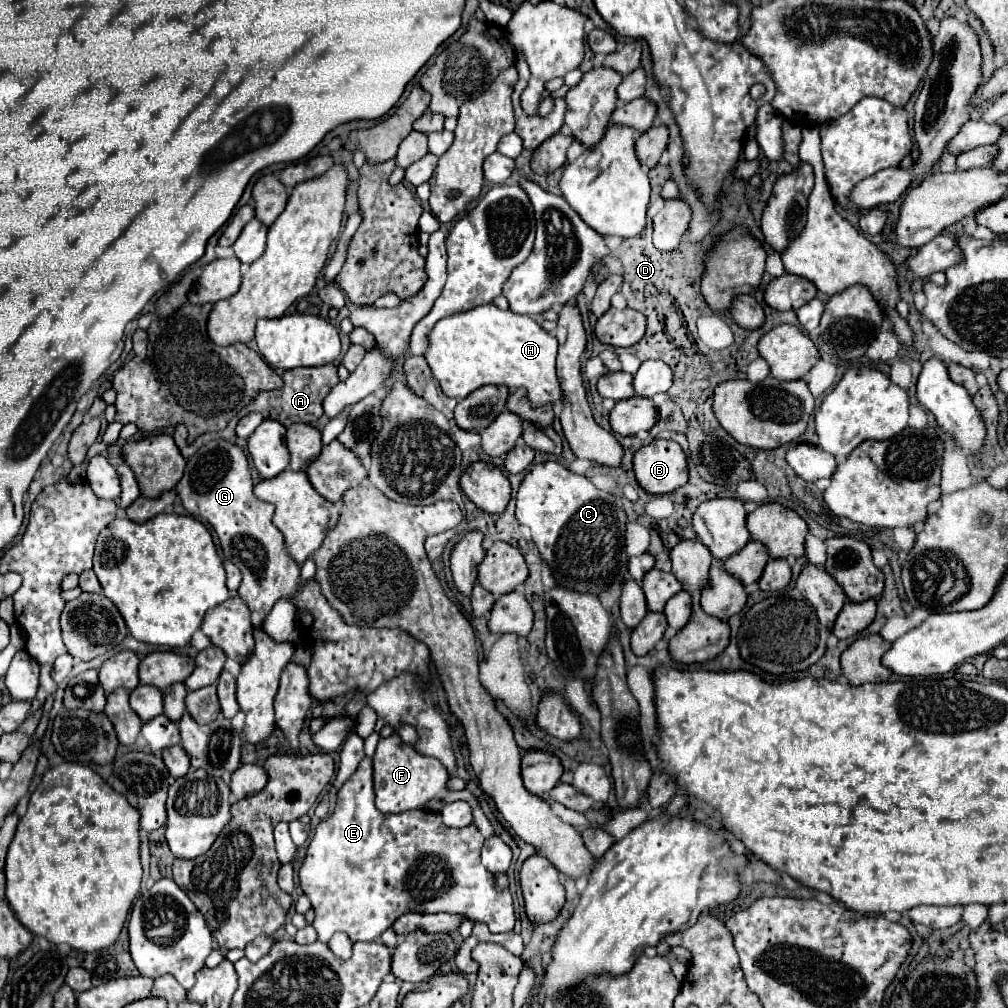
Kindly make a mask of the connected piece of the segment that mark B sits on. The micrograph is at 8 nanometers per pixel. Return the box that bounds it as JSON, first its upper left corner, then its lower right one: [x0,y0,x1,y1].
[634,439,688,493]

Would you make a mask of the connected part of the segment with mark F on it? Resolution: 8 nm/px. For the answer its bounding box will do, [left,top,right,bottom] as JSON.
[372,733,494,839]

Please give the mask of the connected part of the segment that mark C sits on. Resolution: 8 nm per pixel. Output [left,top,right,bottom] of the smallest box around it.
[516,461,628,593]

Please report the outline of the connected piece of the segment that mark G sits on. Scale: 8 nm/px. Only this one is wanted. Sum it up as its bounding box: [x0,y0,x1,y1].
[176,439,300,629]

